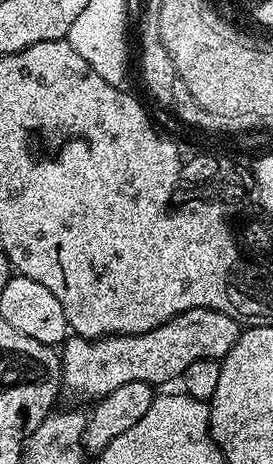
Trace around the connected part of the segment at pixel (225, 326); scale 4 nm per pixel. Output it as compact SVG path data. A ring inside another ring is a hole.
M195 308L142 334L103 336L100 340L87 340L72 334L64 341L59 353L62 388L67 394L85 396L88 402L95 402L101 396L110 394L110 390L126 386L126 382L146 382L159 386L167 380L175 381L186 366L190 366L190 362L223 360L234 342L238 342L241 331L239 320L218 310Z

